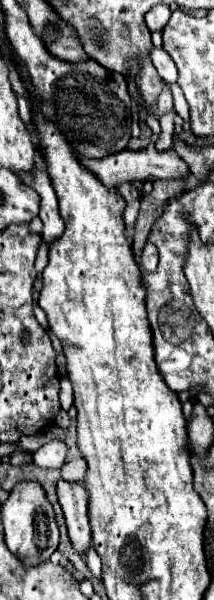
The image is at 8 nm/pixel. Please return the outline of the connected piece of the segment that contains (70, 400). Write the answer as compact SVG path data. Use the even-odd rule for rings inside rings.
M67 376L60 379L60 393L59 393L61 409L68 411L74 403L72 384Z

